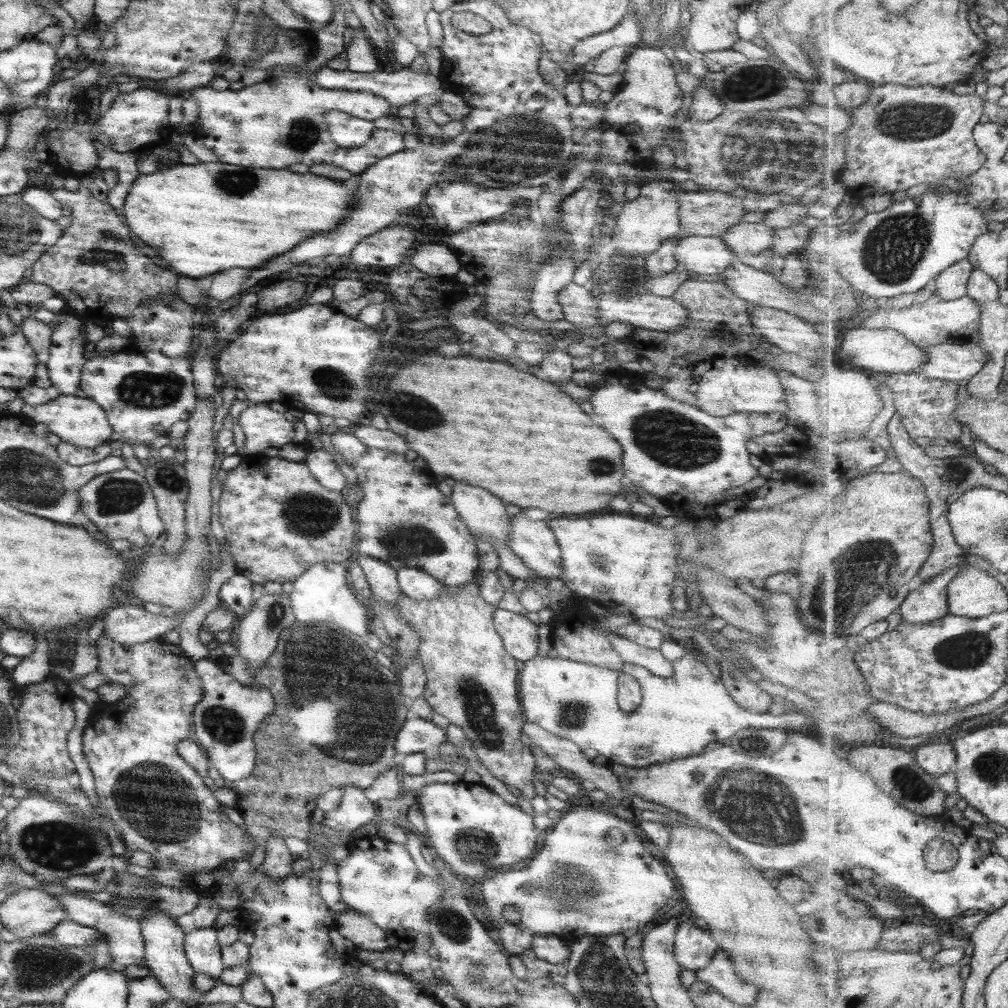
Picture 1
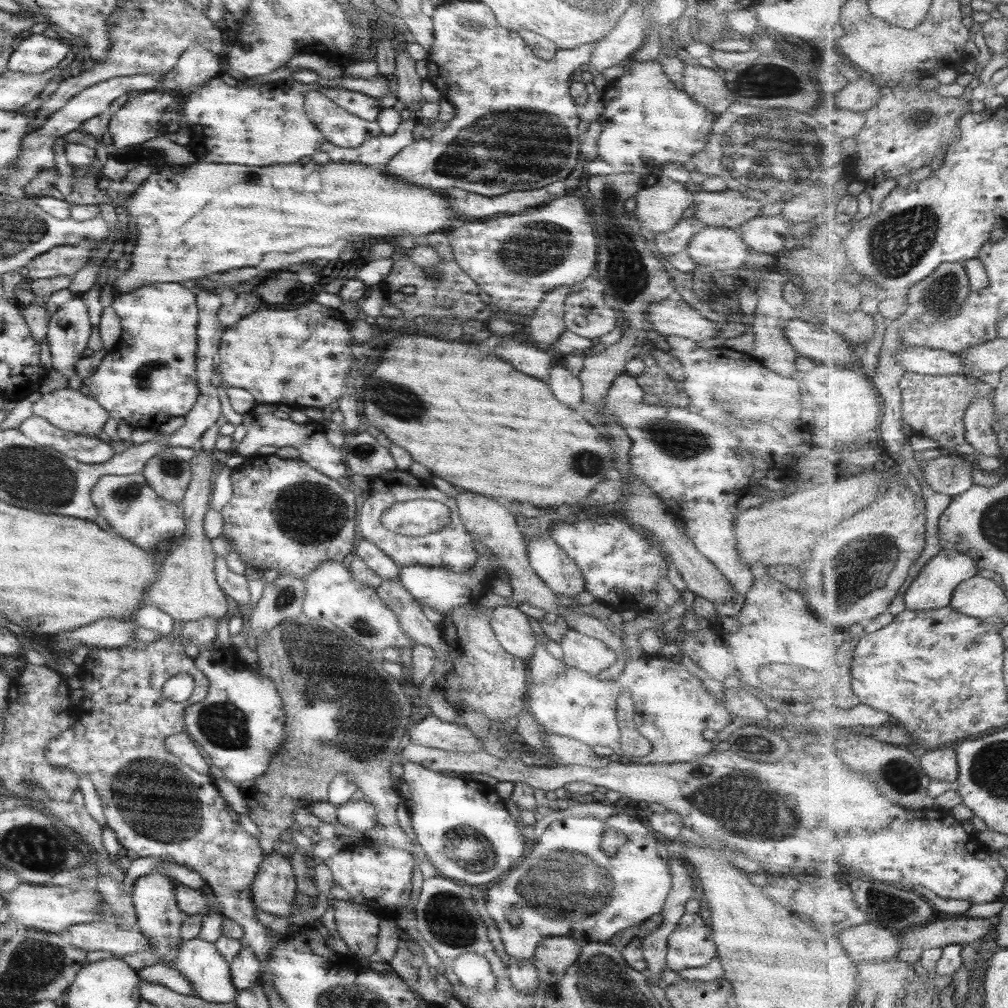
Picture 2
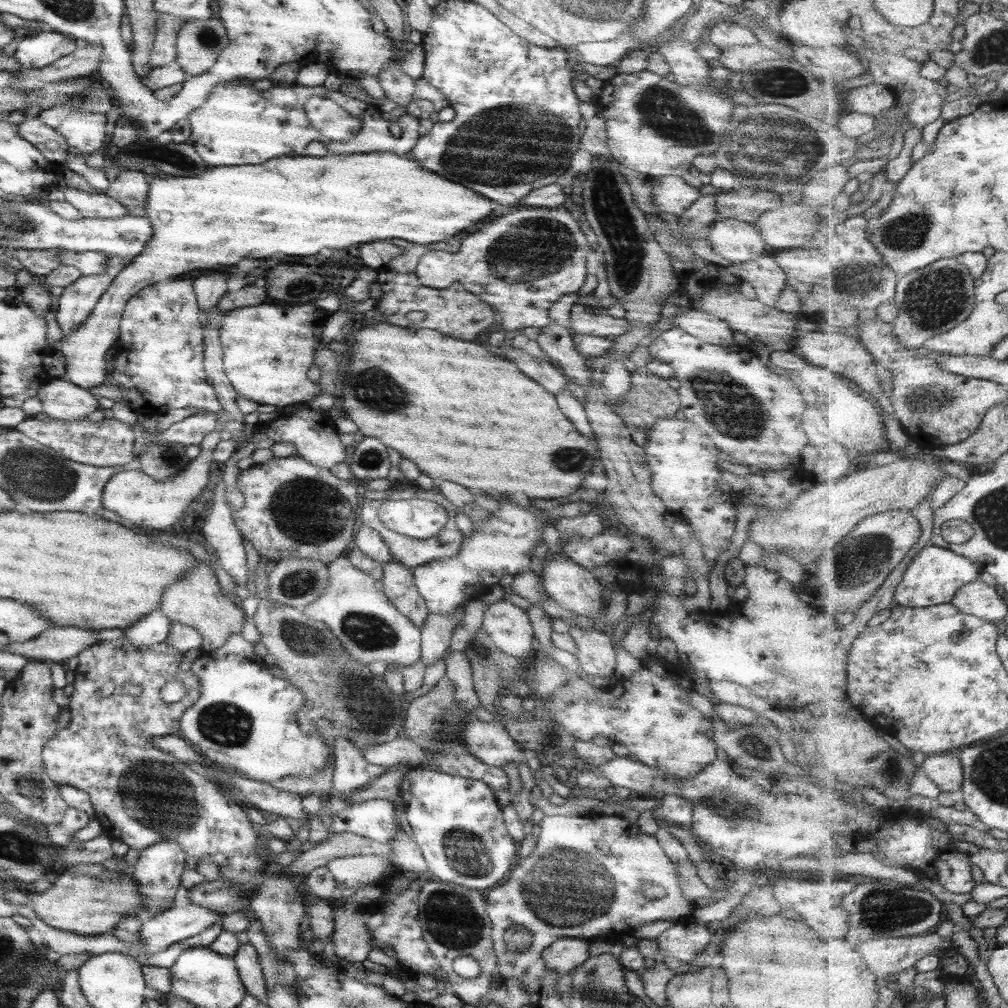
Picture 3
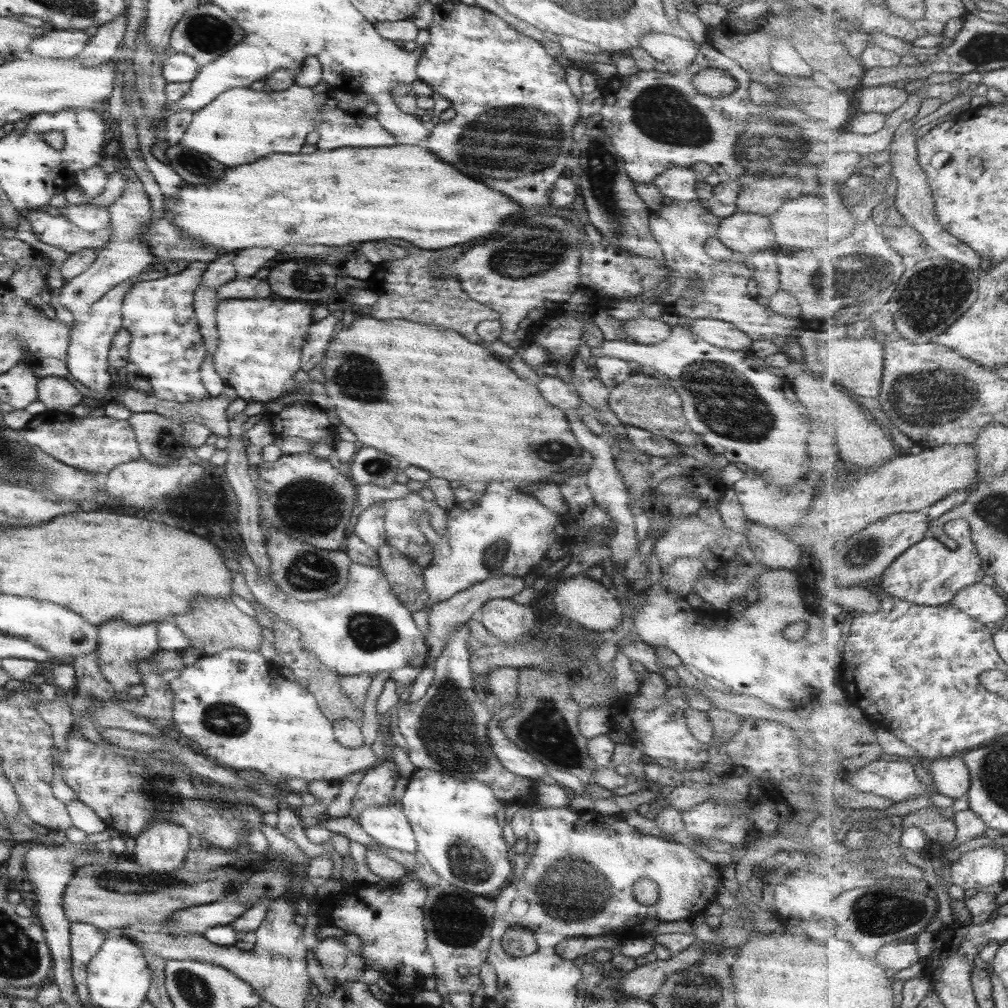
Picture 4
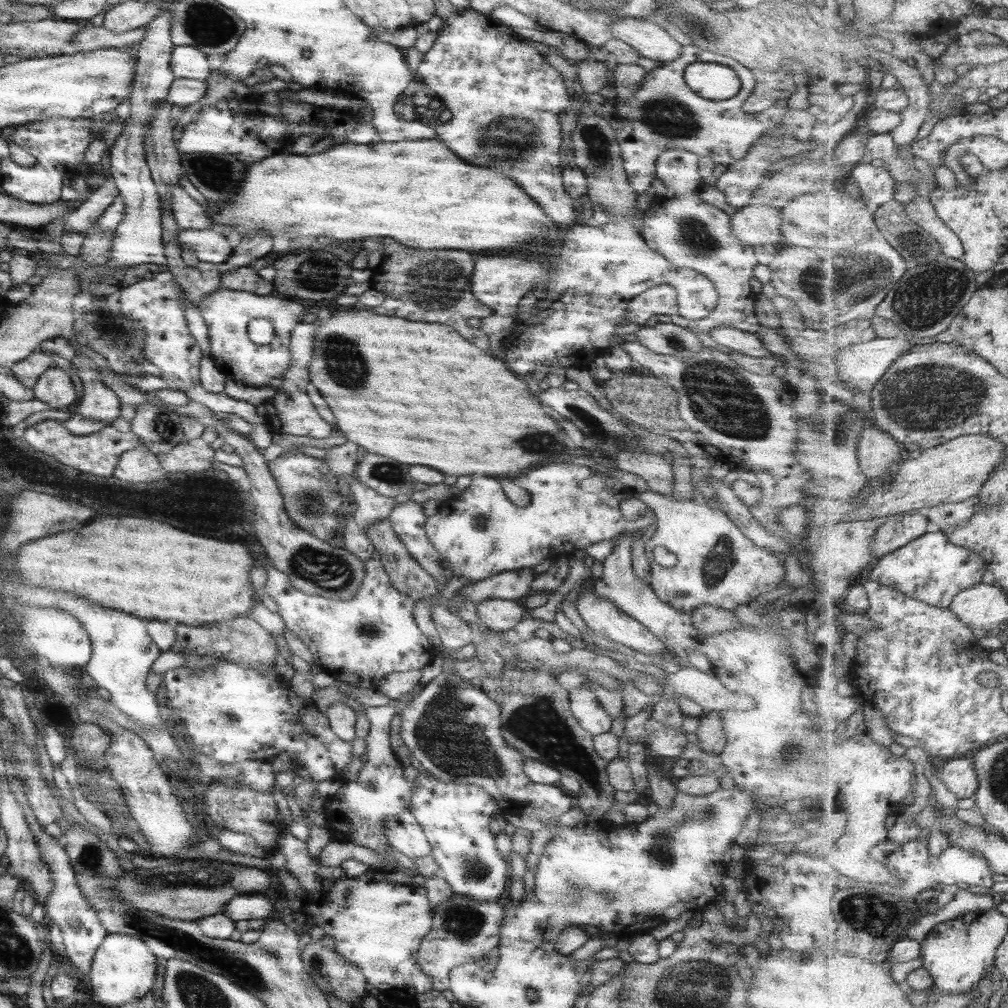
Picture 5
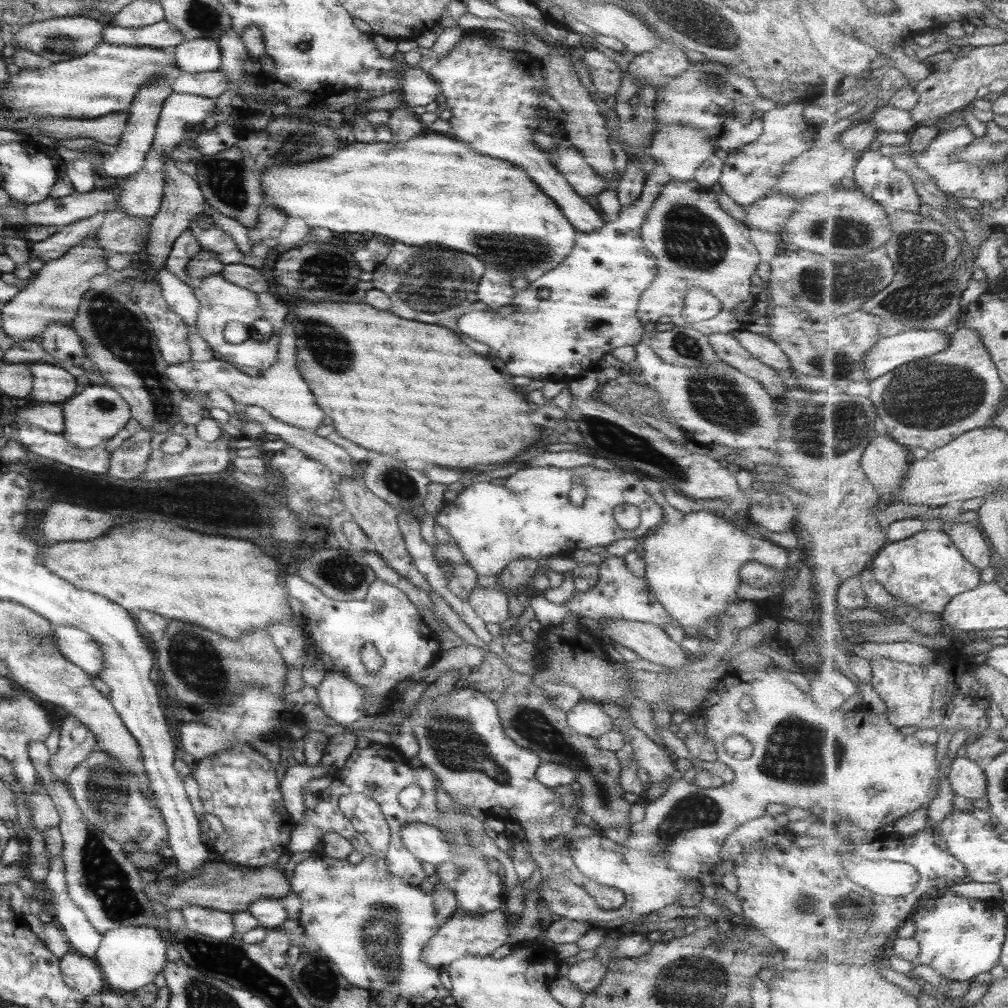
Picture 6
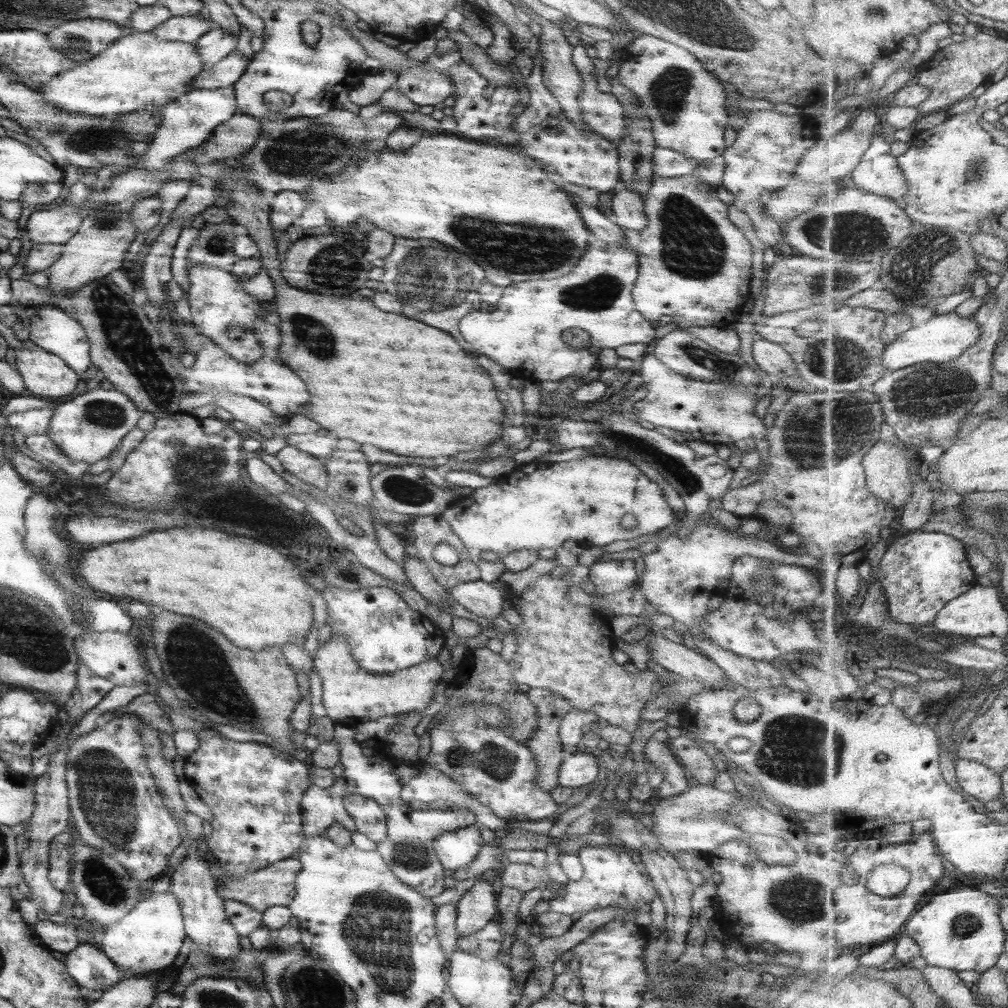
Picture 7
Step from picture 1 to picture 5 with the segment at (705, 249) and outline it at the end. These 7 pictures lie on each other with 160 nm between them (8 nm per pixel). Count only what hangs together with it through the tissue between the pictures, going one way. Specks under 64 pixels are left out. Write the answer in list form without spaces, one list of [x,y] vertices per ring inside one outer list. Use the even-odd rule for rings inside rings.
[[[764,204],[745,205],[730,215],[734,237],[749,246],[780,242],[780,209]]]

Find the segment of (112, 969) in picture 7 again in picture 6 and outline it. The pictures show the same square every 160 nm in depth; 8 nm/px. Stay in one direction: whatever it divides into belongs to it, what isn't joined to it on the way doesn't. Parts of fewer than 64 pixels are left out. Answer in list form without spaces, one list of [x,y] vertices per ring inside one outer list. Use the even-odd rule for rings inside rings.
[[[68,953],[58,960],[58,968],[62,981],[84,997],[103,988],[104,978],[92,958]]]

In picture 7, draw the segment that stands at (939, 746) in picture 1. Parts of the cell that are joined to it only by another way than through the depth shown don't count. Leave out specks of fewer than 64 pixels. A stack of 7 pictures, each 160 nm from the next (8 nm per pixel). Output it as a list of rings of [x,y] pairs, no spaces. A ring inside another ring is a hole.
[[[956,759],[955,774],[960,788],[982,803],[1000,800],[1004,794],[1000,775],[980,762]]]

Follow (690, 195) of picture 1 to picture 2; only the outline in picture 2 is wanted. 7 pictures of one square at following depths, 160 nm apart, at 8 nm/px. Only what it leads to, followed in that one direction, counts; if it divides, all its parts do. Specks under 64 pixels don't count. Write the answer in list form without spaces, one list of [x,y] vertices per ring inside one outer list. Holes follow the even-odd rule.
[[[725,189],[721,192],[697,191],[692,203],[695,204],[693,217],[707,227],[737,229],[742,222],[760,215],[760,204],[743,194]]]

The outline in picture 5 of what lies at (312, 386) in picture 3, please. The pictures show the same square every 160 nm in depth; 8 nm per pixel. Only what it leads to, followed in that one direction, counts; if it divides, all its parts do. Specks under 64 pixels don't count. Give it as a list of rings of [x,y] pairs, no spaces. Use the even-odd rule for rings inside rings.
[[[219,286],[200,298],[196,307],[207,326],[211,361],[224,378],[252,387],[273,385],[281,378],[289,362],[287,340],[291,330],[301,322],[299,319],[305,312],[303,306],[271,295],[256,295]],[[253,319],[268,320],[273,326],[273,340],[269,344],[259,346],[247,339],[248,322]]]

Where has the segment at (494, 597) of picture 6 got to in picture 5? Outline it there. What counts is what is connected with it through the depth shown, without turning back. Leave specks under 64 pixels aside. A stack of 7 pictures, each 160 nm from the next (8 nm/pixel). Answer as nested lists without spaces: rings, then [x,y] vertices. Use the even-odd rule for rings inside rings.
[[[485,599],[476,604],[477,622],[488,630],[499,632],[512,629],[525,611],[526,609],[512,600]]]

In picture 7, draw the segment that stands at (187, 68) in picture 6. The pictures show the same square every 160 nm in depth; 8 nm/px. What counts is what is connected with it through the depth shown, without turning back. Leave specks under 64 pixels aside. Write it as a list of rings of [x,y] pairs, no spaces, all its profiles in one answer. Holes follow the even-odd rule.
[[[211,29],[202,34],[193,44],[196,46],[202,65],[206,68],[219,62],[235,49],[237,37],[221,29]]]

